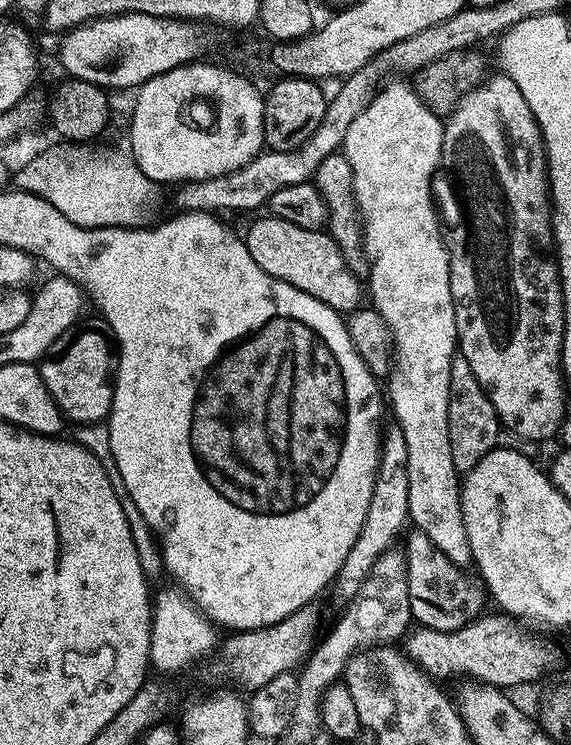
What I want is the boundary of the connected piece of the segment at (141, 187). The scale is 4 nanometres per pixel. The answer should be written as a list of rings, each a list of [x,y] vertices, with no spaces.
[[[60,142],[30,159],[13,177],[13,185],[22,192],[50,202],[70,222],[83,228],[147,227],[162,204],[161,185],[147,178],[129,153],[88,144]]]

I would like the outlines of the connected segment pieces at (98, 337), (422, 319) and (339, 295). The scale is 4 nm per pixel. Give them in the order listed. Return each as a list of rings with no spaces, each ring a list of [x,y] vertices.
[[[99,323],[83,324],[66,329],[38,364],[46,390],[65,417],[77,425],[107,421],[114,383],[114,340],[109,329]]]
[[[392,82],[381,87],[377,91],[374,102],[354,118],[350,130],[346,130],[346,138],[342,154],[350,162],[352,171],[352,193],[356,195],[356,210],[362,221],[362,239],[364,242],[364,254],[368,257],[368,275],[366,277],[366,292],[372,295],[371,307],[386,322],[389,334],[392,337],[392,351],[394,353],[394,367],[386,377],[386,396],[392,399],[392,412],[395,423],[400,425],[402,434],[406,438],[406,470],[410,474],[410,502],[408,503],[408,518],[414,525],[415,531],[424,532],[442,554],[449,556],[455,564],[468,566],[472,564],[472,551],[470,542],[466,538],[466,522],[462,522],[462,506],[460,505],[460,481],[454,458],[450,458],[450,430],[448,429],[448,403],[450,402],[450,366],[453,356],[457,355],[456,323],[454,322],[454,302],[450,294],[450,266],[448,265],[448,250],[444,243],[444,233],[436,205],[432,199],[432,178],[437,175],[440,168],[440,155],[442,154],[442,142],[444,141],[444,120],[435,116],[428,107],[416,97],[415,91],[408,88],[404,82]]]
[[[265,214],[261,220],[249,226],[248,233],[243,233],[242,239],[246,250],[250,250],[250,258],[254,258],[254,262],[258,262],[258,266],[262,266],[270,278],[278,278],[310,294],[310,298],[318,298],[318,302],[341,314],[354,312],[361,307],[361,281],[327,231],[302,230],[302,226],[294,222]]]

